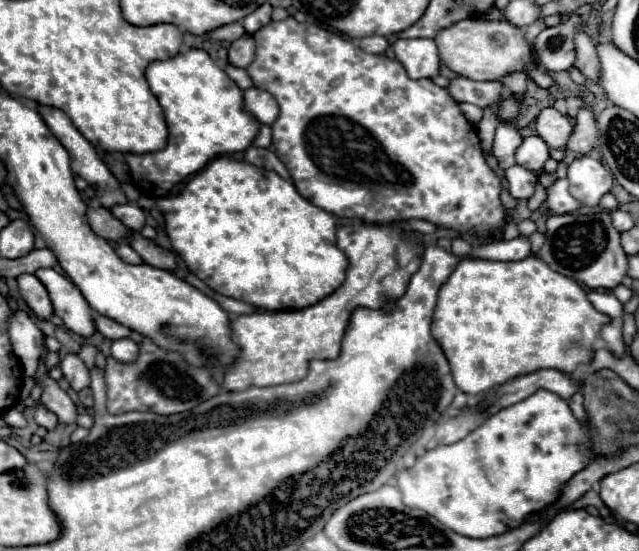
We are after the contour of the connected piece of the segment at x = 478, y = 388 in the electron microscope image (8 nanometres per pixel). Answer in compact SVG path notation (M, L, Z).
M536 256L518 262L492 262L482 258L460 258L450 278L440 286L432 318L432 336L442 346L456 386L466 394L482 394L516 376L540 368L572 372L580 362L590 362L594 342L608 316L600 314L586 298L584 288L566 278Z

